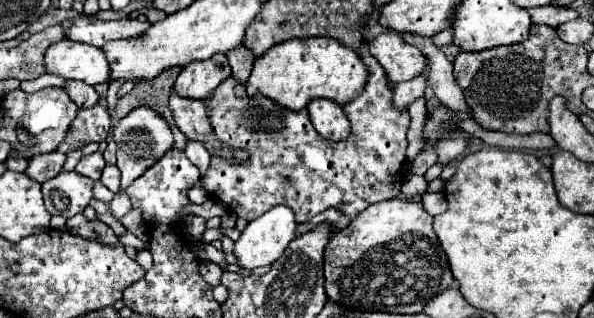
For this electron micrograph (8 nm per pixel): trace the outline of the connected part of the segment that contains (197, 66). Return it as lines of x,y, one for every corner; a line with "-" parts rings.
215,54
209,60
197,60
185,66
177,76
173,90
181,98
205,100
227,76
231,76
231,66
225,54

